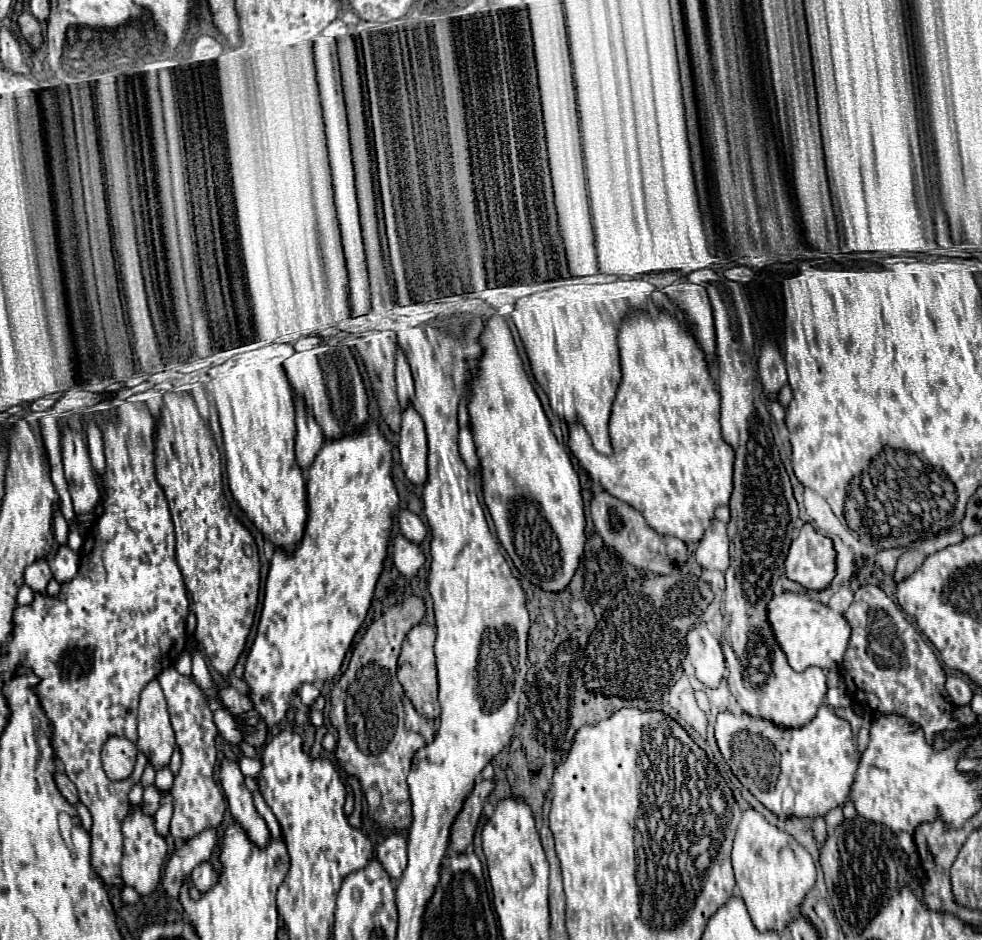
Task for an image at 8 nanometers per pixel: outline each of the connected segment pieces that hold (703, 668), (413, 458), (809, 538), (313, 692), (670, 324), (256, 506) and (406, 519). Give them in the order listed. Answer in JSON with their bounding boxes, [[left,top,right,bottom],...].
[[688,623,724,689],[400,405,426,485],[784,523,836,591],[298,683,320,707],[570,313,734,545],[203,343,308,551],[398,509,428,543]]

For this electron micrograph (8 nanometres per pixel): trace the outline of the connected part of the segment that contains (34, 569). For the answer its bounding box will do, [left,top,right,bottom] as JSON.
[24,559,52,595]

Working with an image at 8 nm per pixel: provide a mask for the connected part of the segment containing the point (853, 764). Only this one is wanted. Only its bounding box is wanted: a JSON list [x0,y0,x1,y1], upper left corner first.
[716,705,860,817]

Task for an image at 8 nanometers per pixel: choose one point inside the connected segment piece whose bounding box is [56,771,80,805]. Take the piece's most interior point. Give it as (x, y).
(67, 788)

